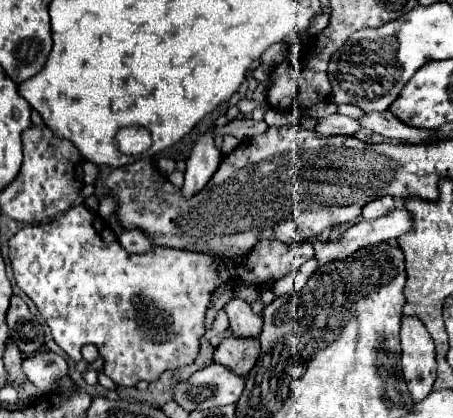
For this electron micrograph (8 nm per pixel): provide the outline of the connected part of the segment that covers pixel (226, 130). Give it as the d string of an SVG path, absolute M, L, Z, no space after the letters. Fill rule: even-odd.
M235 119L225 126L215 126L214 134L219 136L232 135L239 140L251 138L255 135L262 134L268 129L264 120L255 121L253 119Z

